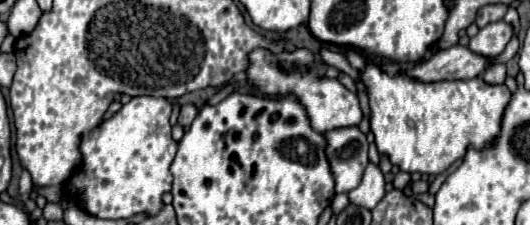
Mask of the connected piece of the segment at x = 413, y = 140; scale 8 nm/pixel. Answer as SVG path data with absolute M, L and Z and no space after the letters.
M367 58L367 68L361 74L369 90L369 106L371 106L371 130L375 134L375 144L381 154L387 154L391 164L395 164L403 172L419 172L419 174L441 174L449 170L457 160L461 160L469 146L475 150L489 148L499 132L503 110L511 100L511 92L505 84L487 84L481 76L475 82L431 82L423 84L409 76L387 76Z

